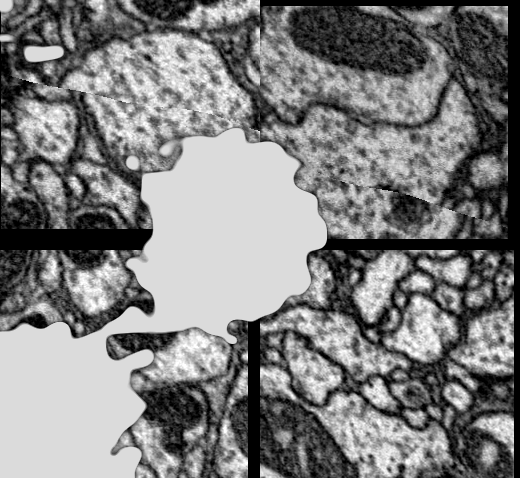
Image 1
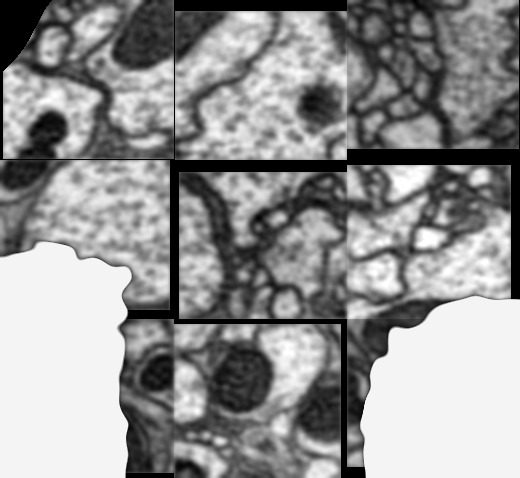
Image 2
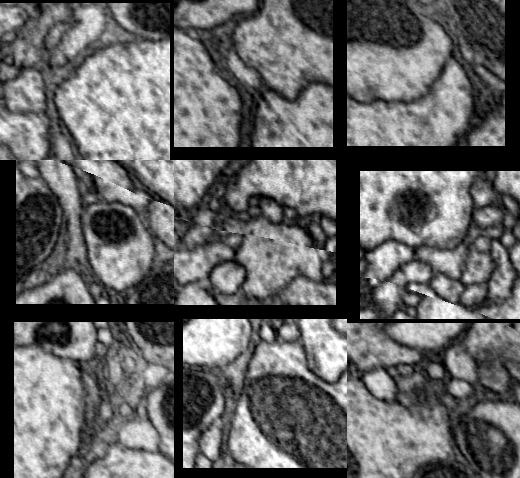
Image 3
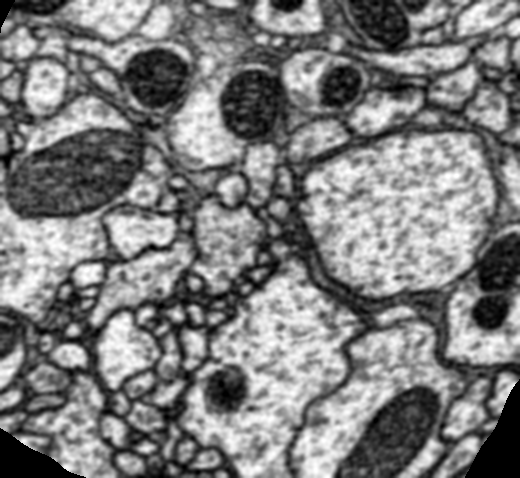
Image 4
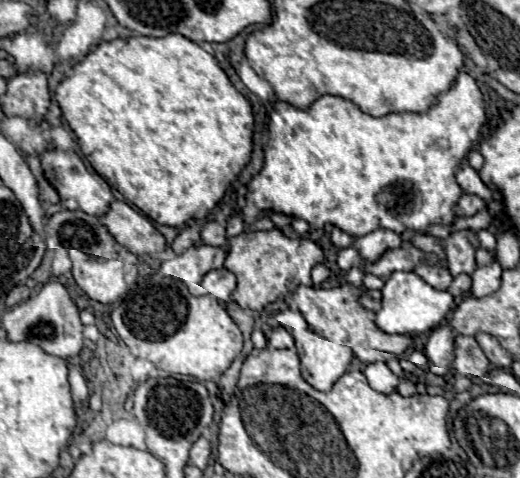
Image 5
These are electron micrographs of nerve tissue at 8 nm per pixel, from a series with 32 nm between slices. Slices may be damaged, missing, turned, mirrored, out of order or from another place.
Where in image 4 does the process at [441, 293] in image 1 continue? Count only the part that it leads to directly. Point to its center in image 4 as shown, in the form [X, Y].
[136, 387]

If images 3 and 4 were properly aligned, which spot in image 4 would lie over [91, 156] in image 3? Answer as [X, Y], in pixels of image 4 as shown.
[405, 138]

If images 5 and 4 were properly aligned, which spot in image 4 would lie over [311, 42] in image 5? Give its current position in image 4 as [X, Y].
[404, 383]

